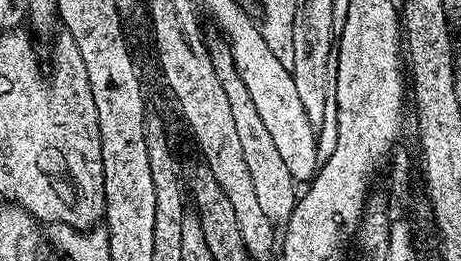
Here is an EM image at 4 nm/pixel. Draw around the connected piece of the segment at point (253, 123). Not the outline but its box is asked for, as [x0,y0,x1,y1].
[206,35,298,226]

